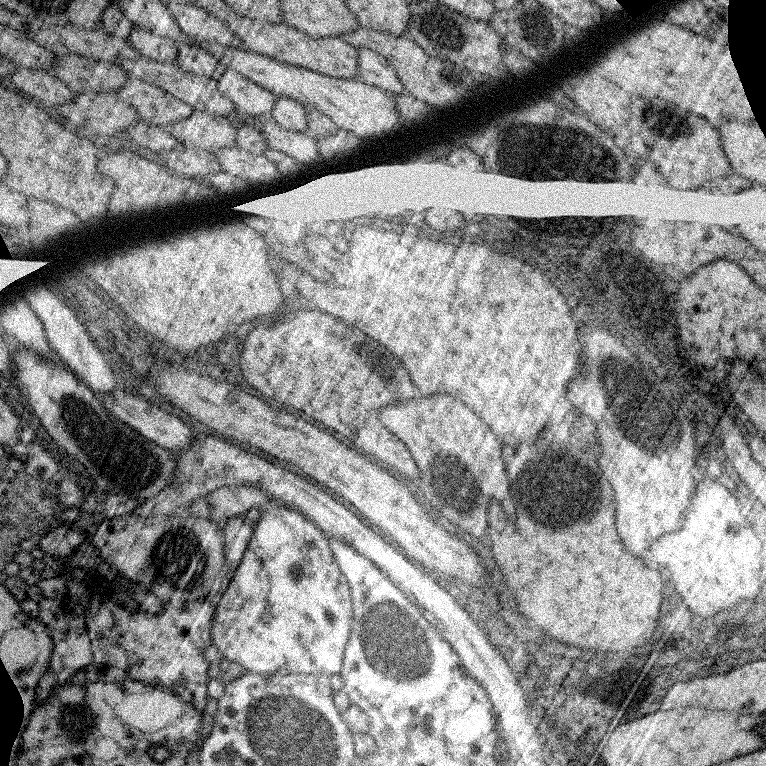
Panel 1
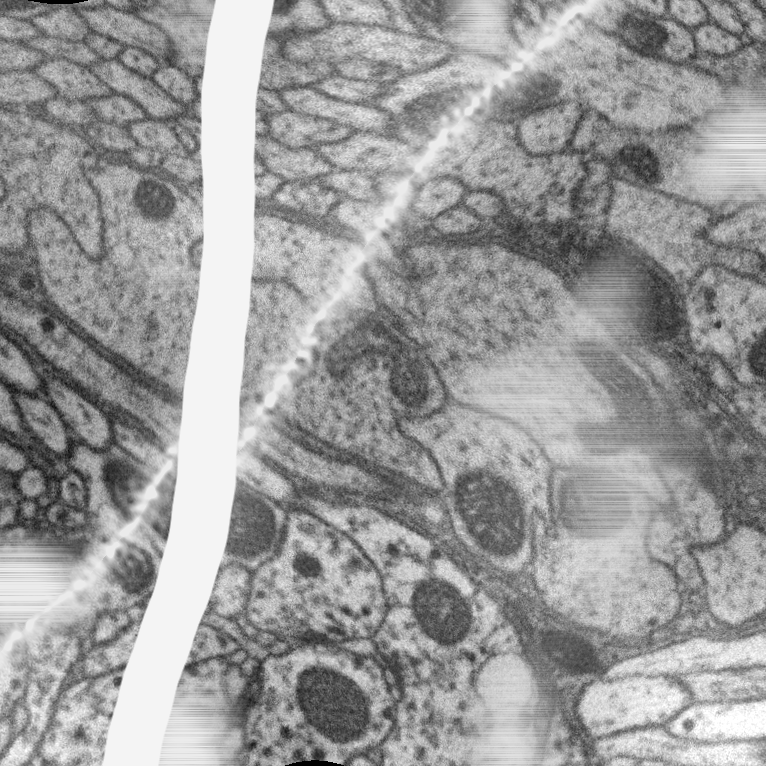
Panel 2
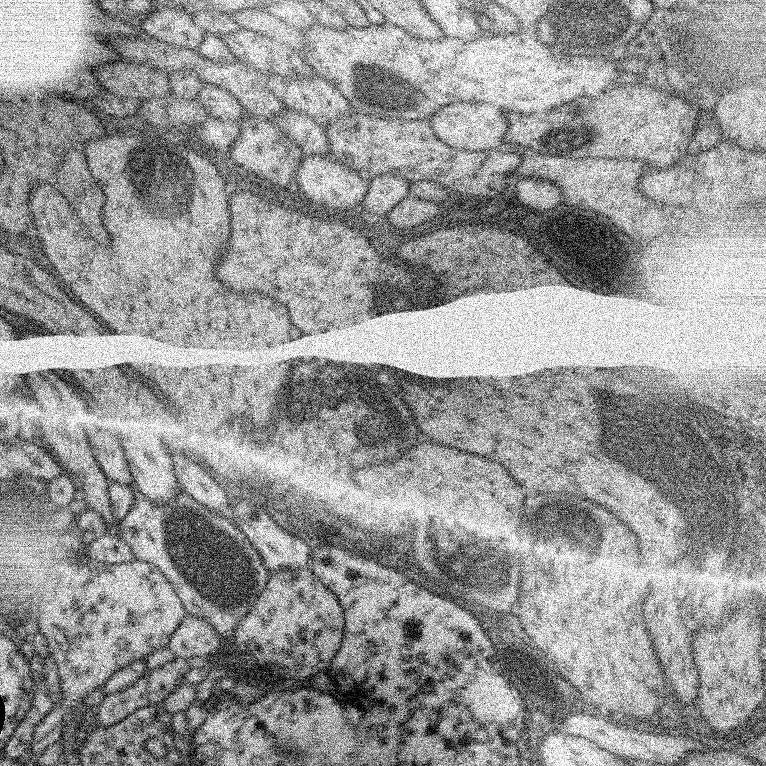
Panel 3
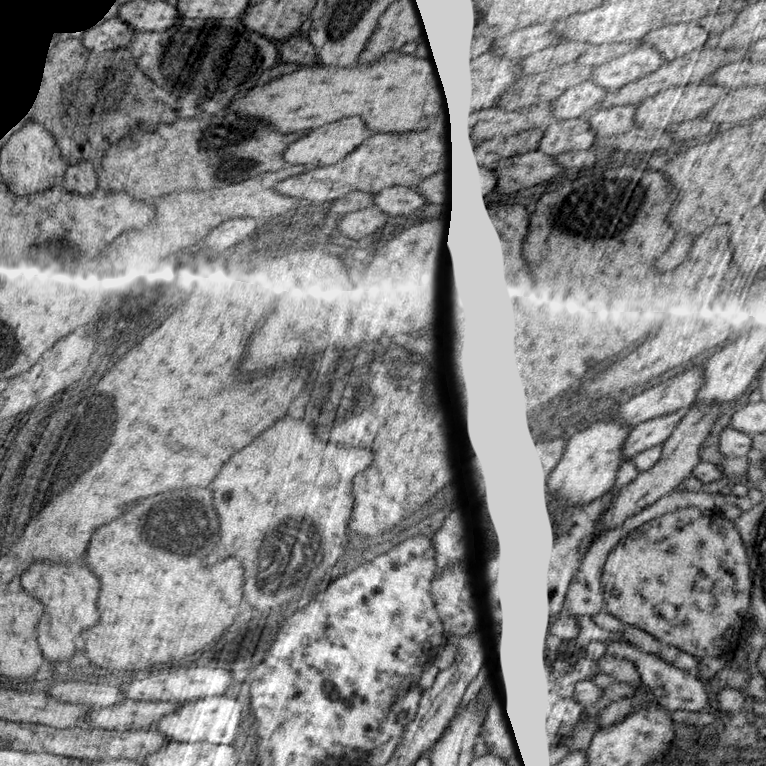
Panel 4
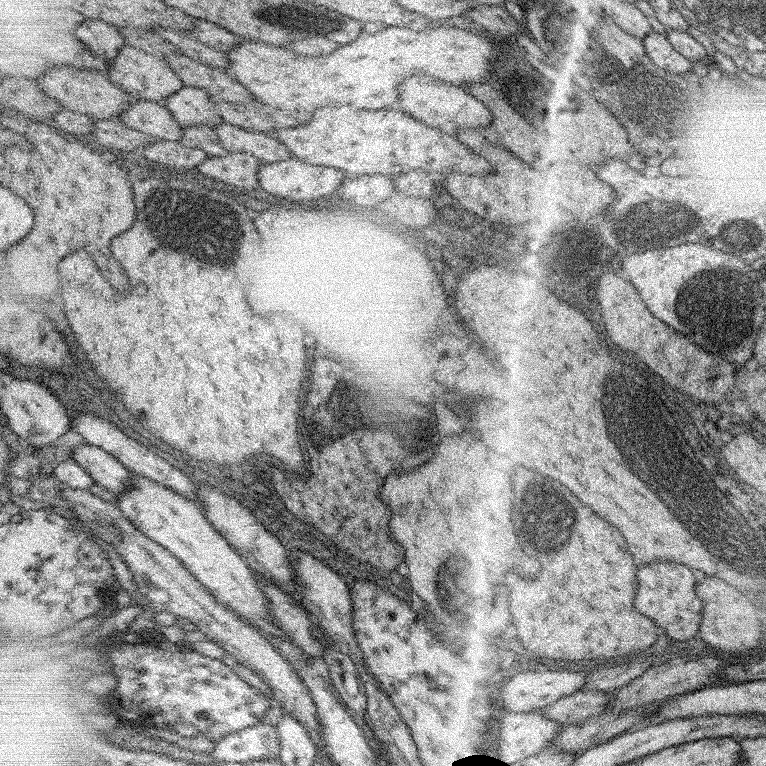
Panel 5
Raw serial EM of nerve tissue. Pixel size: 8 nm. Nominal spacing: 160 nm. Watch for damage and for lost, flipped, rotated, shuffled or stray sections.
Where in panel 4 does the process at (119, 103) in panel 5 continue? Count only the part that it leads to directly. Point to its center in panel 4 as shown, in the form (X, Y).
(677, 104)

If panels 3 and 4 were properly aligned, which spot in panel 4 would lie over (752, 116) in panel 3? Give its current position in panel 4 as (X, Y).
(18, 168)

